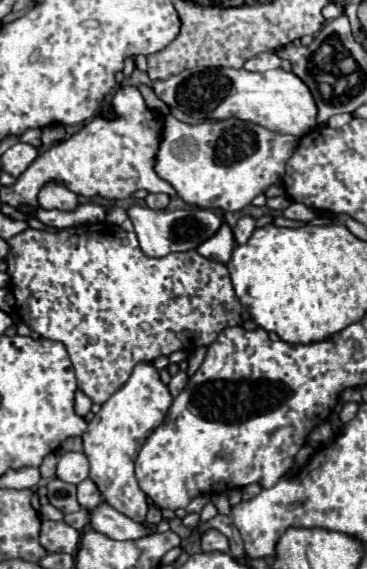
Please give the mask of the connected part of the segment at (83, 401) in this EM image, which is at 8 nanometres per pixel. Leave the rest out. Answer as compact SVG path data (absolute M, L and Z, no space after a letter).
M77 391L77 395L75 395L75 411L81 415L81 417L85 417L89 411L91 411L91 399L83 393L83 391Z

